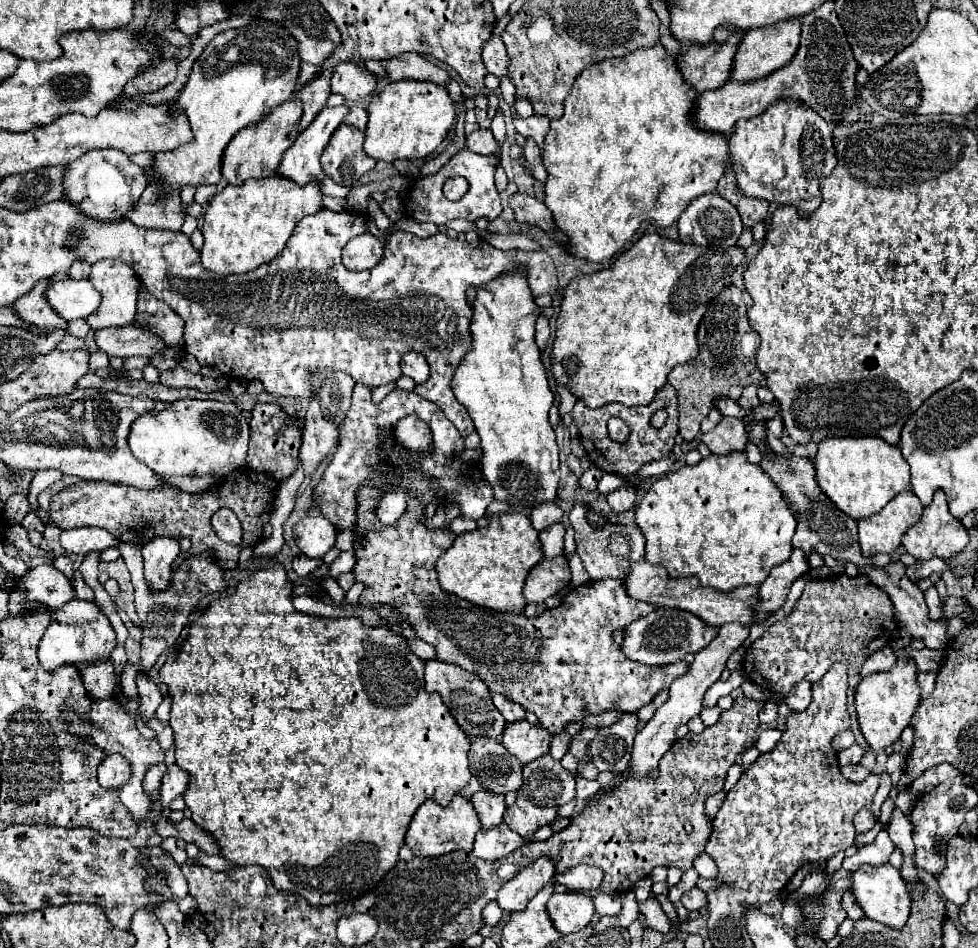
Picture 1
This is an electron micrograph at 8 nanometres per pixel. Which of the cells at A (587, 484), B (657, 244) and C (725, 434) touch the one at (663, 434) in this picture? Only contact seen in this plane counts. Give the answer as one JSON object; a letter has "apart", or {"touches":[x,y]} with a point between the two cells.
{"A":{"touches":[598,467]},"B":{"touches":[621,403]},"C":"apart"}

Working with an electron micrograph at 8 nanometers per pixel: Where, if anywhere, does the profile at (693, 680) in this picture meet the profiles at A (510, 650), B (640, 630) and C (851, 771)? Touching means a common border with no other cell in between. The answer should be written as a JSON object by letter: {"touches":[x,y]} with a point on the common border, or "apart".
{"A":{"touches":[678,676]},"B":{"touches":[709,643]},"C":"apart"}

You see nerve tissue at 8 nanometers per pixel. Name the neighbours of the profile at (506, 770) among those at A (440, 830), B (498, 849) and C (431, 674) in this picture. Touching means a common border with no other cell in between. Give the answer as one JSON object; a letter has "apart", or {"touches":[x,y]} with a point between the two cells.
{"A":"apart","B":"apart","C":{"touches":[485,736]}}

